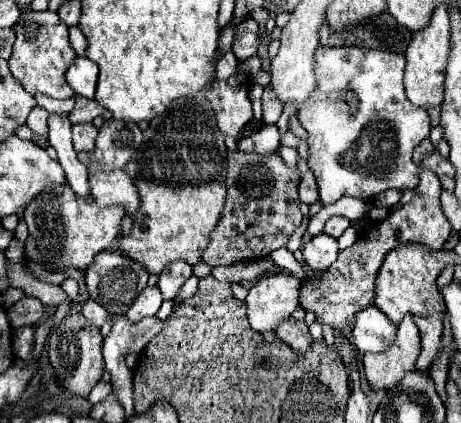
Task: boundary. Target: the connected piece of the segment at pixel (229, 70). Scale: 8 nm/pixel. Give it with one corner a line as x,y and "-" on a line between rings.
230,50
220,56
216,64
216,77
219,80
228,79
237,70
237,58

